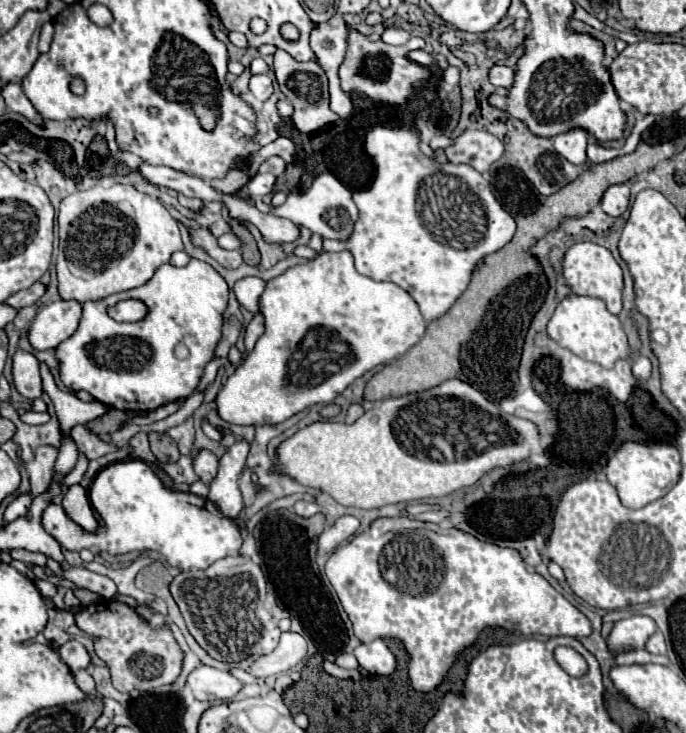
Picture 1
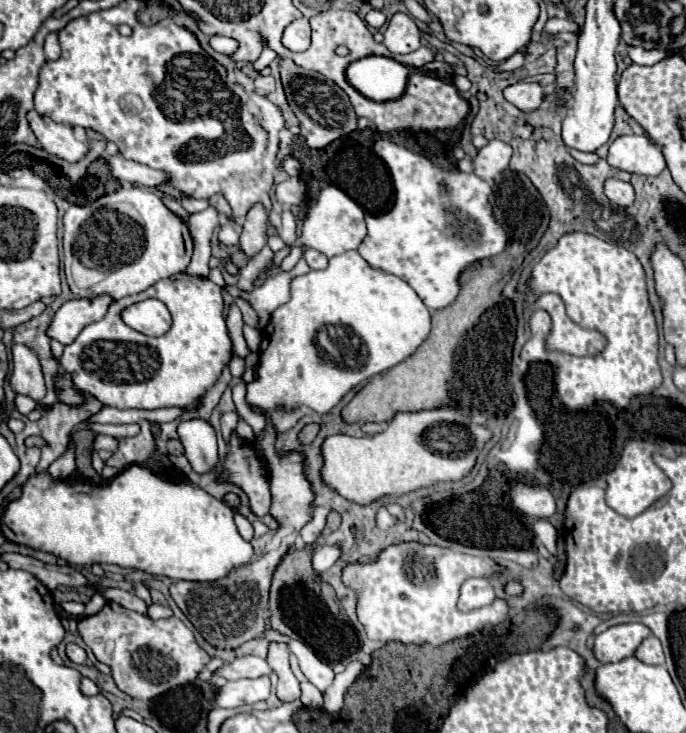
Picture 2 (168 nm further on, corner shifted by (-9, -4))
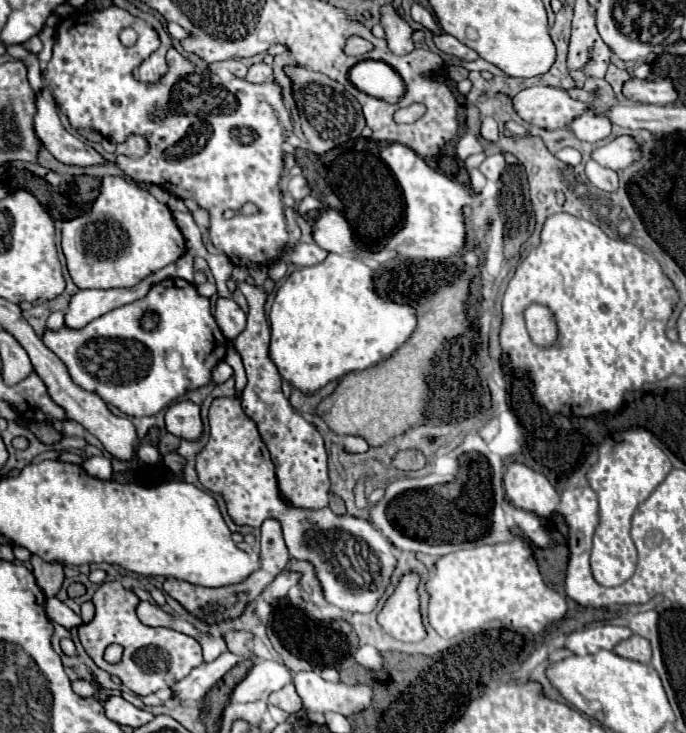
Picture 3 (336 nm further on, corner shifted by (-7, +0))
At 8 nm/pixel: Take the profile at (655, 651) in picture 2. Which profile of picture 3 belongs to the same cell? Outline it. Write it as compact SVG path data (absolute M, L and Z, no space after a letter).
M638 634L630 636L626 642L620 642L614 648L614 652L618 656L630 658L630 660L638 660L642 664L650 664L650 660L652 660L652 644L650 644L650 640L638 636Z

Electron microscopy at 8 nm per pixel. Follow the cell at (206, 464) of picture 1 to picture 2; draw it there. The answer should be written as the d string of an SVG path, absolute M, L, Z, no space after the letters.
M192 418L178 424L178 436L184 446L184 454L196 472L212 472L218 462L216 434L208 420Z

